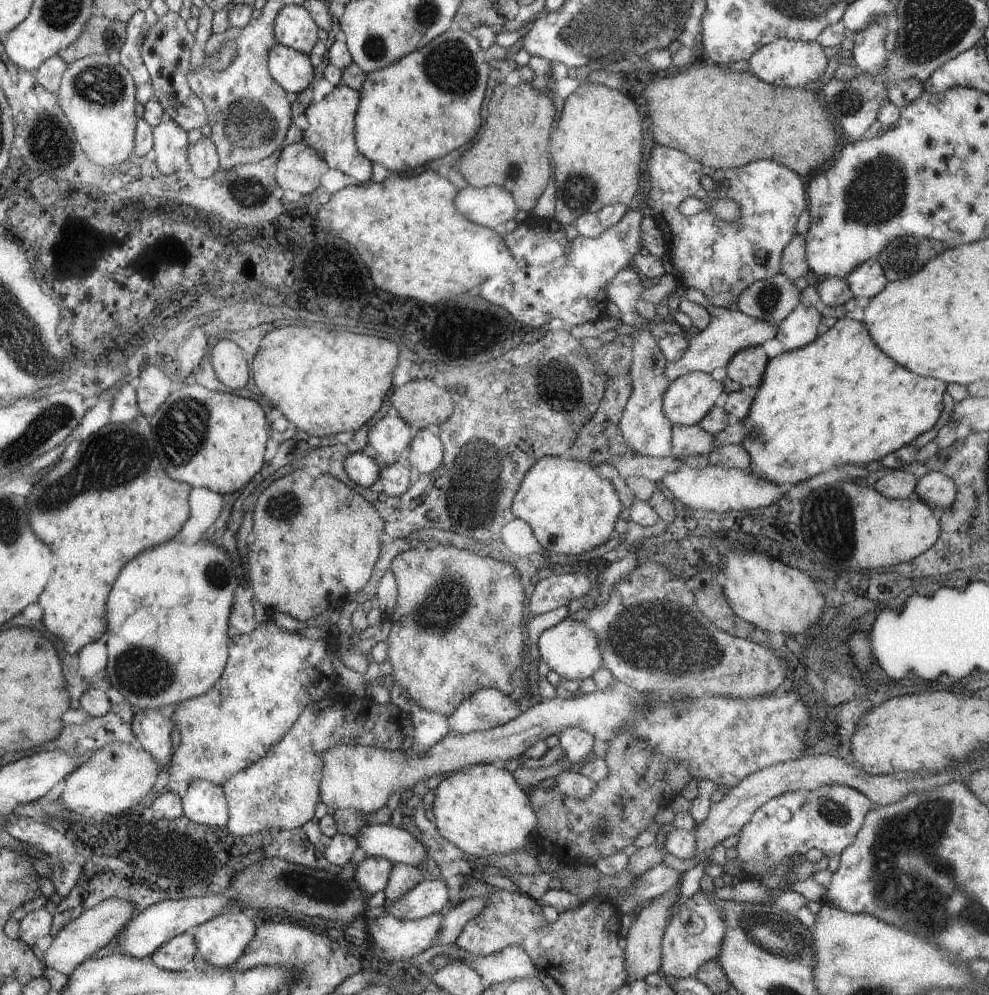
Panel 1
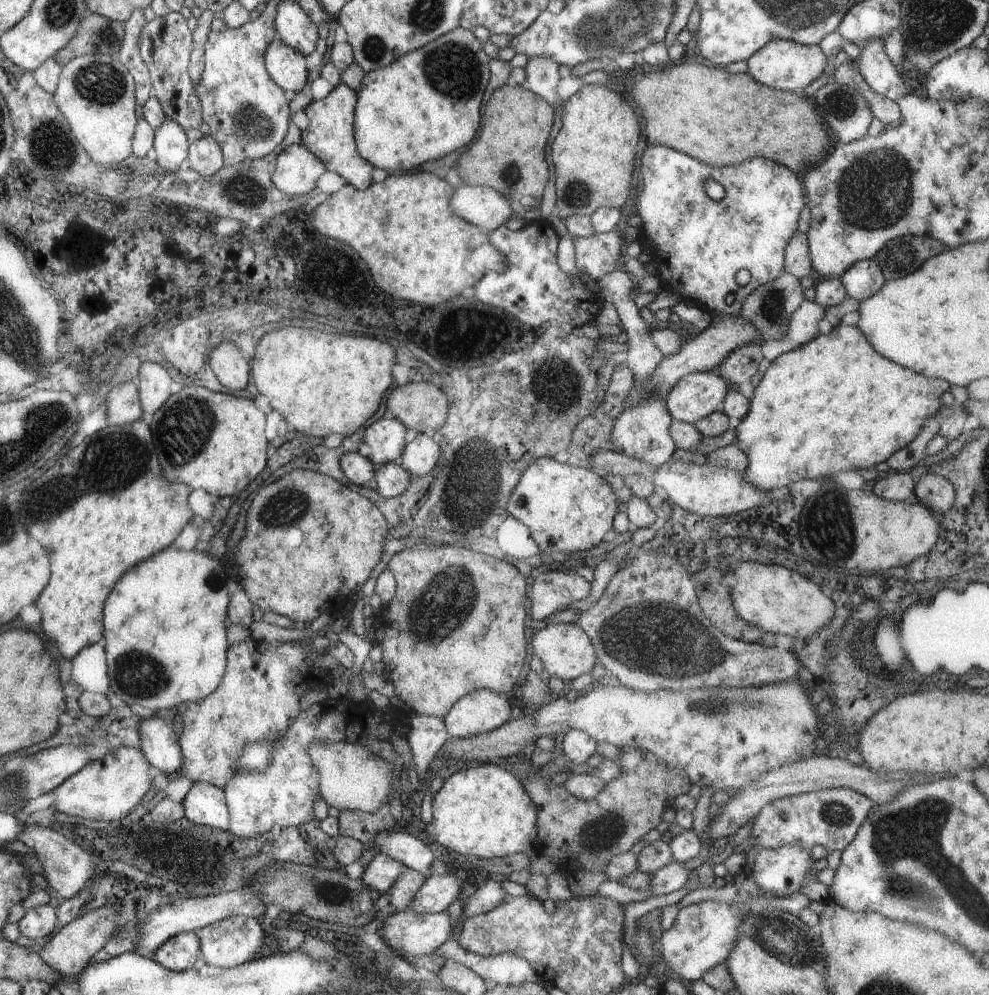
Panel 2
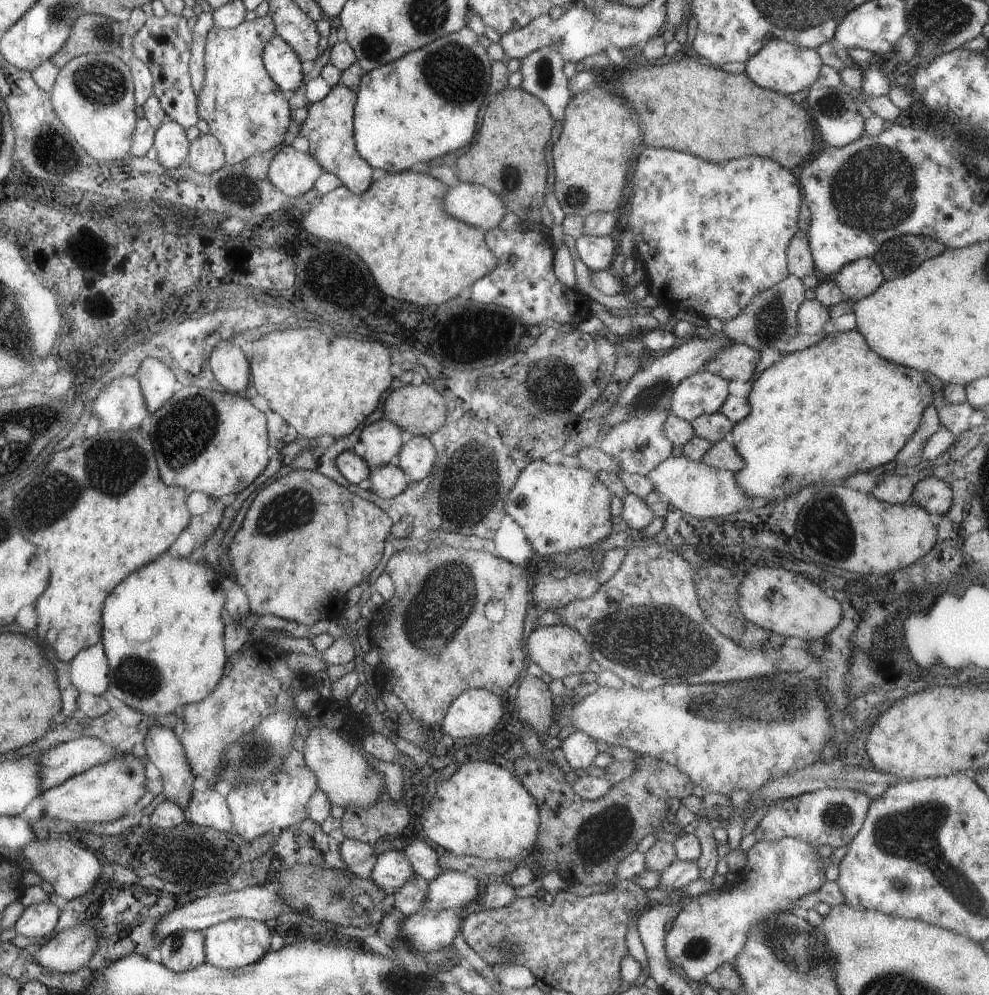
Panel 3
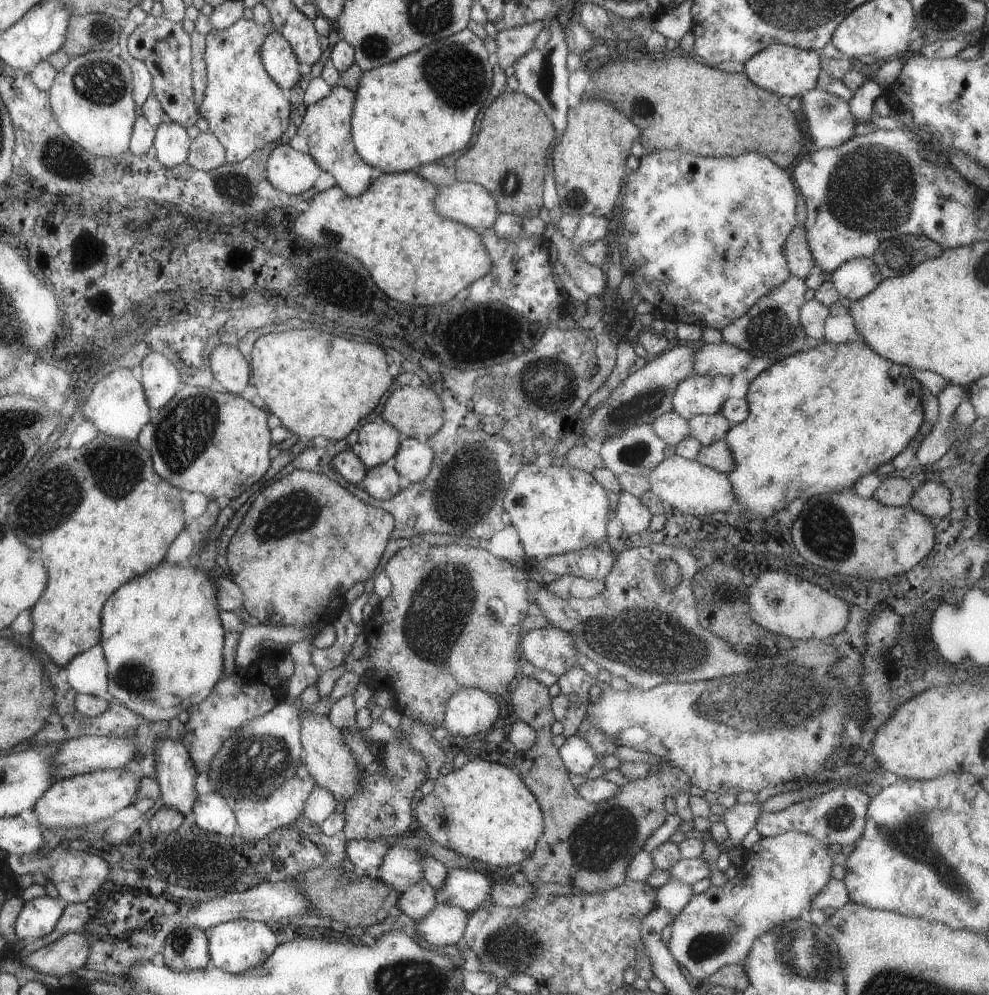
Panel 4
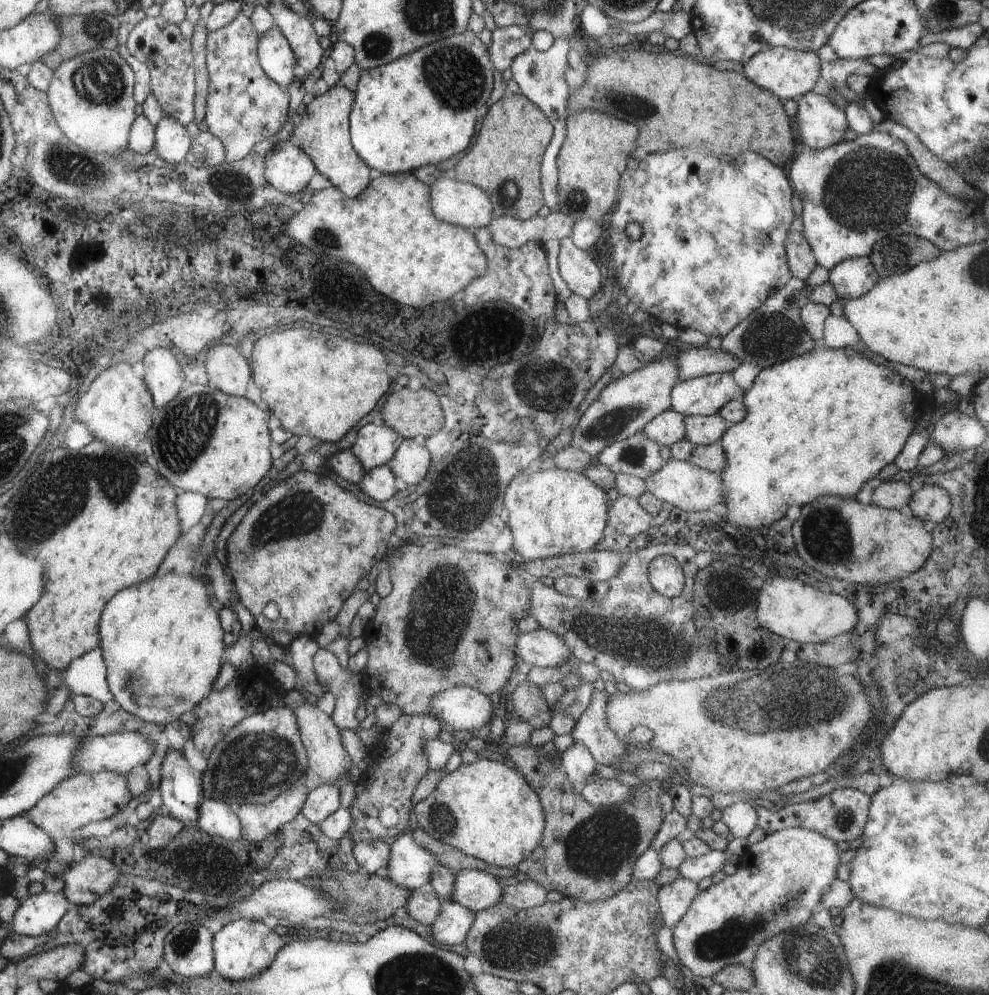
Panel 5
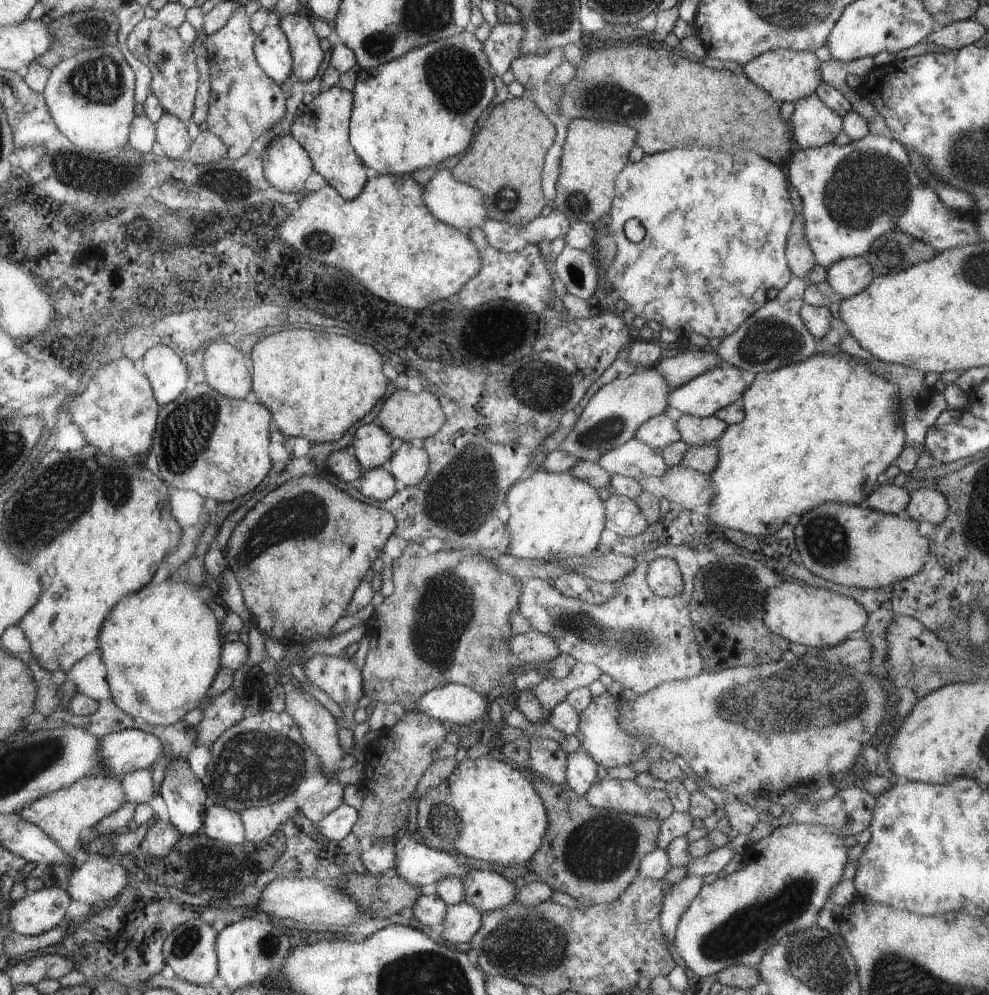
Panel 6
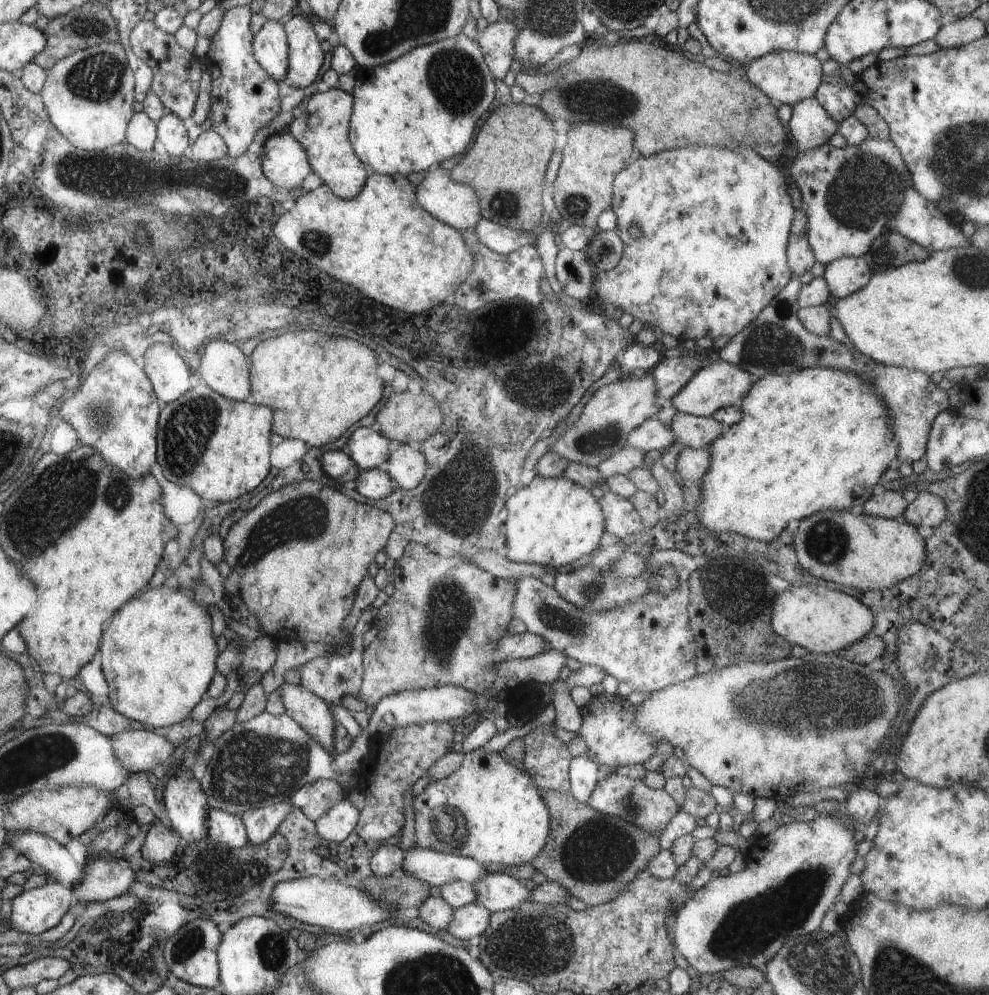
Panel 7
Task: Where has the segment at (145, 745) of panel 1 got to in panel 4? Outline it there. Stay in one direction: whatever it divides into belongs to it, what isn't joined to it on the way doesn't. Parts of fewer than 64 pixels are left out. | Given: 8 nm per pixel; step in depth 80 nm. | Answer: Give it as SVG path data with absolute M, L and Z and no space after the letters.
M160 740L156 744L156 781L164 806L187 817L196 800L196 778L199 775L188 750L179 740Z

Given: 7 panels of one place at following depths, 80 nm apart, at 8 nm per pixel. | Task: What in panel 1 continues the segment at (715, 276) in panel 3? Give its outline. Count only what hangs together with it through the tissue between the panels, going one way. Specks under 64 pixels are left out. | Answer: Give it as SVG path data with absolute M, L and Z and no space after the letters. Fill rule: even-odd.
M657 145L652 152L652 156L647 162L648 176L650 176L650 192L641 198L644 204L640 211L643 215L650 213L654 215L659 229L666 241L673 264L676 281L686 288L692 286L701 290L710 304L732 311L738 310L737 300L739 294L745 291L753 282L758 282L775 274L780 273L781 254L785 246L797 234L795 226L798 217L807 208L806 180L793 170L788 170L786 166L780 166L776 162L768 160L758 160L754 164L747 164L743 167L730 169L711 169L702 166L687 154L679 150ZM710 176L715 182L713 190L705 190L702 187L702 178ZM688 196L694 196L699 200L708 203L712 199L731 198L741 206L741 213L734 222L726 222L712 214L708 210L703 210L697 214L686 216L678 211L678 206ZM766 250L767 256L763 264L756 264L756 252Z

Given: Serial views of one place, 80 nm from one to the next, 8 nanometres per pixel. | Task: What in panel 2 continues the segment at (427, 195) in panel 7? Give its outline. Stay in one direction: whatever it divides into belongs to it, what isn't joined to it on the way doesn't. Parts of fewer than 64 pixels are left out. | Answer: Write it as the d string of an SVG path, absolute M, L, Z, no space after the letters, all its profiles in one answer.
M465 184L450 200L452 209L469 223L492 232L515 216L510 200L494 187Z

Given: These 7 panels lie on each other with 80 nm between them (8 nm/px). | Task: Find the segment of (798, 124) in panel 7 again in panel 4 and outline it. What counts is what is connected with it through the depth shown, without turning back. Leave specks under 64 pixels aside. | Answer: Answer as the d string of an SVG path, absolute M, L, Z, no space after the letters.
M812 89L802 95L800 108L811 142L816 148L837 148L855 136L854 116L848 101L821 89Z

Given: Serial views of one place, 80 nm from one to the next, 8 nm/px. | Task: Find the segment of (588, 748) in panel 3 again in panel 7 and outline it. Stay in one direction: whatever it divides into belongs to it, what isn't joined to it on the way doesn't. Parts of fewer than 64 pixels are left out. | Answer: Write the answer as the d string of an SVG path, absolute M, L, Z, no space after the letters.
M587 754L573 758L569 766L570 794L580 803L587 803L594 788L606 776L601 773L599 765Z

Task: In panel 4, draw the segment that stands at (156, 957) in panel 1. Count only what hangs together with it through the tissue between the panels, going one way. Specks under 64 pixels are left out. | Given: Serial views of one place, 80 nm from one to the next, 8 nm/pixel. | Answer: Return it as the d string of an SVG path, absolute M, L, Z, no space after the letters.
M194 926L175 927L164 942L165 966L178 973L206 970L212 960L204 931Z

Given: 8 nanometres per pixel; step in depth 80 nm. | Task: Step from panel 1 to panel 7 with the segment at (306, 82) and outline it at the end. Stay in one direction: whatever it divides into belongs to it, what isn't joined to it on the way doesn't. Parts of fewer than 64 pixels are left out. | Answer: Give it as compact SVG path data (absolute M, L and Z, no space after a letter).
M268 20L253 41L256 62L279 82L285 81L289 73L289 42L284 30L278 21Z

